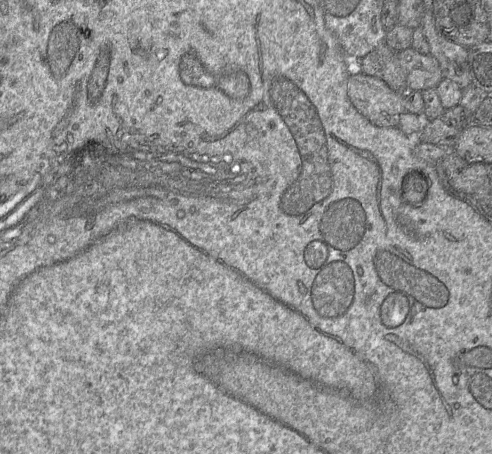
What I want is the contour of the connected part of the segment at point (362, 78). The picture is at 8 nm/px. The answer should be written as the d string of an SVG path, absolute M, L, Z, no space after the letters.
M355 66L348 78L347 94L358 112L376 126L398 127L400 115L407 112L402 94L392 90L383 80L355 70Z

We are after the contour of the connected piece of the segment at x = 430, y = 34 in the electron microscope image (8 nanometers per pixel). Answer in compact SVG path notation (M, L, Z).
M424 9L421 27L429 43L430 52L439 63L444 78L464 89L472 84L468 49L441 34L436 28L431 10Z

